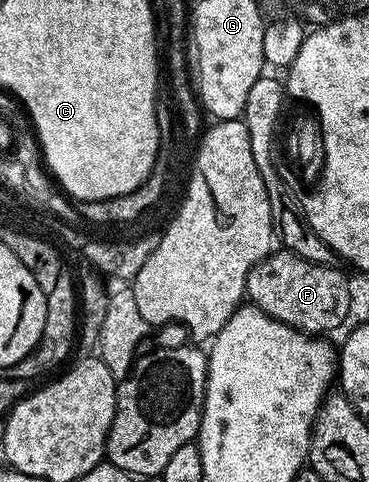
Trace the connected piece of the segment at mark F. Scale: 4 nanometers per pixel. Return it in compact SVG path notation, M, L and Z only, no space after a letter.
M281 248L267 255L251 272L247 272L247 284L245 293L252 305L259 307L267 316L279 320L296 330L302 330L304 334L325 336L328 330L337 330L345 322L349 314L349 305L353 302L353 294L349 291L349 282L341 270L336 270L336 265L323 262L312 262L303 256L293 254L290 250Z

